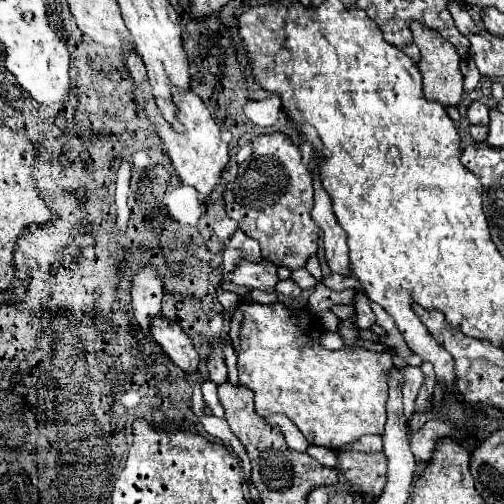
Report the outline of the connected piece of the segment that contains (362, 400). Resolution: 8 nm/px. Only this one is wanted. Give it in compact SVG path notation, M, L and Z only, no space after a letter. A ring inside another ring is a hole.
M241 302L233 310L231 320L231 344L239 356L239 382L255 392L255 410L261 416L285 414L293 420L299 432L307 438L309 444L325 446L331 450L341 448L343 444L355 442L365 434L383 434L385 426L385 402L387 402L387 376L385 372L393 366L391 356L387 352L369 352L365 348L359 350L337 350L329 352L319 346L323 330L319 330L317 322L301 310L295 314L287 310L283 304L257 304L257 302ZM305 320L305 328L301 322Z

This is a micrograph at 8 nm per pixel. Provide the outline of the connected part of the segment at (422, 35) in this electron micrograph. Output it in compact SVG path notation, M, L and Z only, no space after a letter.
M413 20L409 24L411 34L415 44L419 46L421 52L421 60L419 60L419 72L423 78L423 92L427 100L437 100L443 106L457 106L461 102L461 94L463 94L463 76L459 70L459 54L455 52L455 48L435 30L423 26L421 22Z

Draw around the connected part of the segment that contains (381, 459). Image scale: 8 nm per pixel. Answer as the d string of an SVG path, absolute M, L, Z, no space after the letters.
M341 452L339 464L345 480L369 498L377 498L385 488L387 466L385 452L361 454L361 452Z

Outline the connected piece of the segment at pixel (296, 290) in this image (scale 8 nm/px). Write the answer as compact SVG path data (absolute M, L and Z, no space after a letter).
M283 280L283 282L277 282L275 290L283 296L289 296L289 298L297 298L301 294L301 288L293 282L293 280Z

